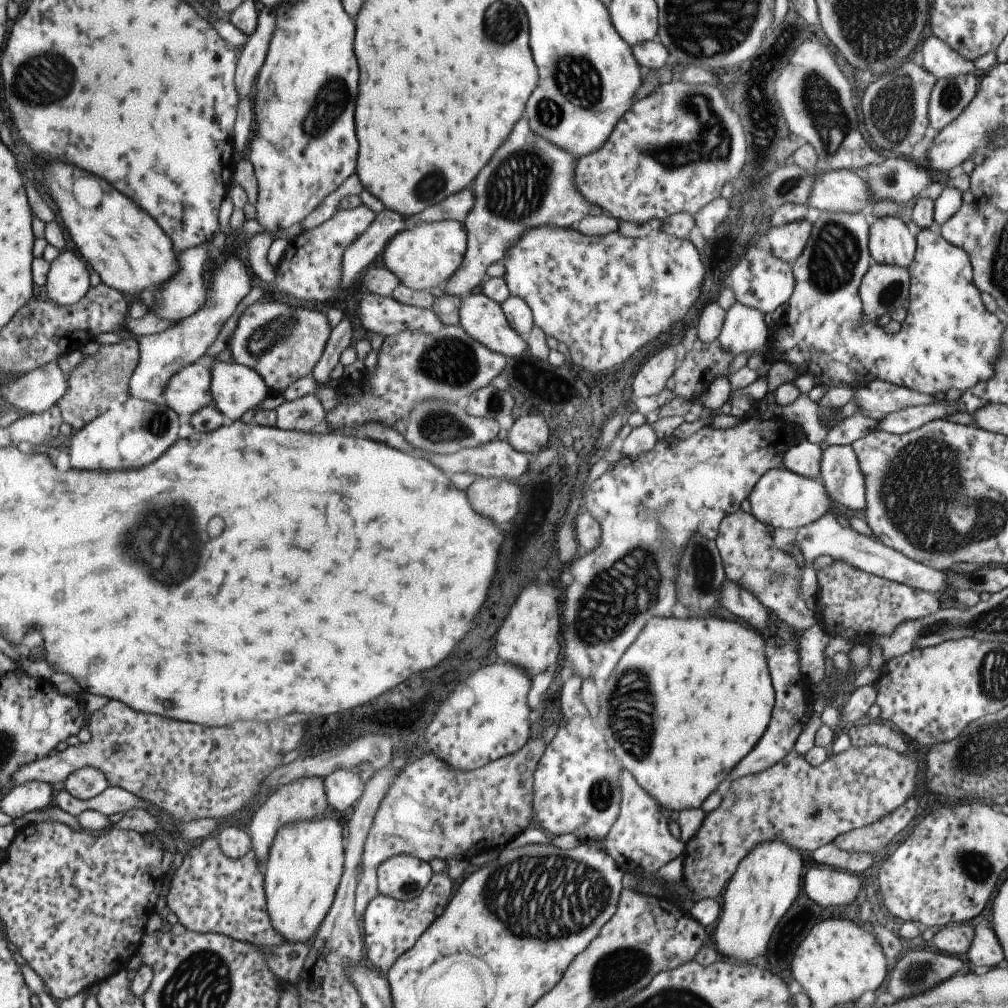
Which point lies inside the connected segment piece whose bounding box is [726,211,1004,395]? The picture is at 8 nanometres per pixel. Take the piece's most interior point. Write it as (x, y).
(948, 339)

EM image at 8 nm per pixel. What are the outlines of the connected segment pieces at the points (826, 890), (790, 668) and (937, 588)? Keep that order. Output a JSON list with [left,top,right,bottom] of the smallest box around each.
[[801,868,863,908],[727,642,813,780],[794,510,949,593]]

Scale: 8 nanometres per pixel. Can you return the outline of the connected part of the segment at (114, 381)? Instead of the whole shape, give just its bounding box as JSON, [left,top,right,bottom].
[55,338,139,432]

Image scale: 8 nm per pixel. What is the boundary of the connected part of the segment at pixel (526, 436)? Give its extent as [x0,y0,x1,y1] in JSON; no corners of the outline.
[506,414,547,456]

